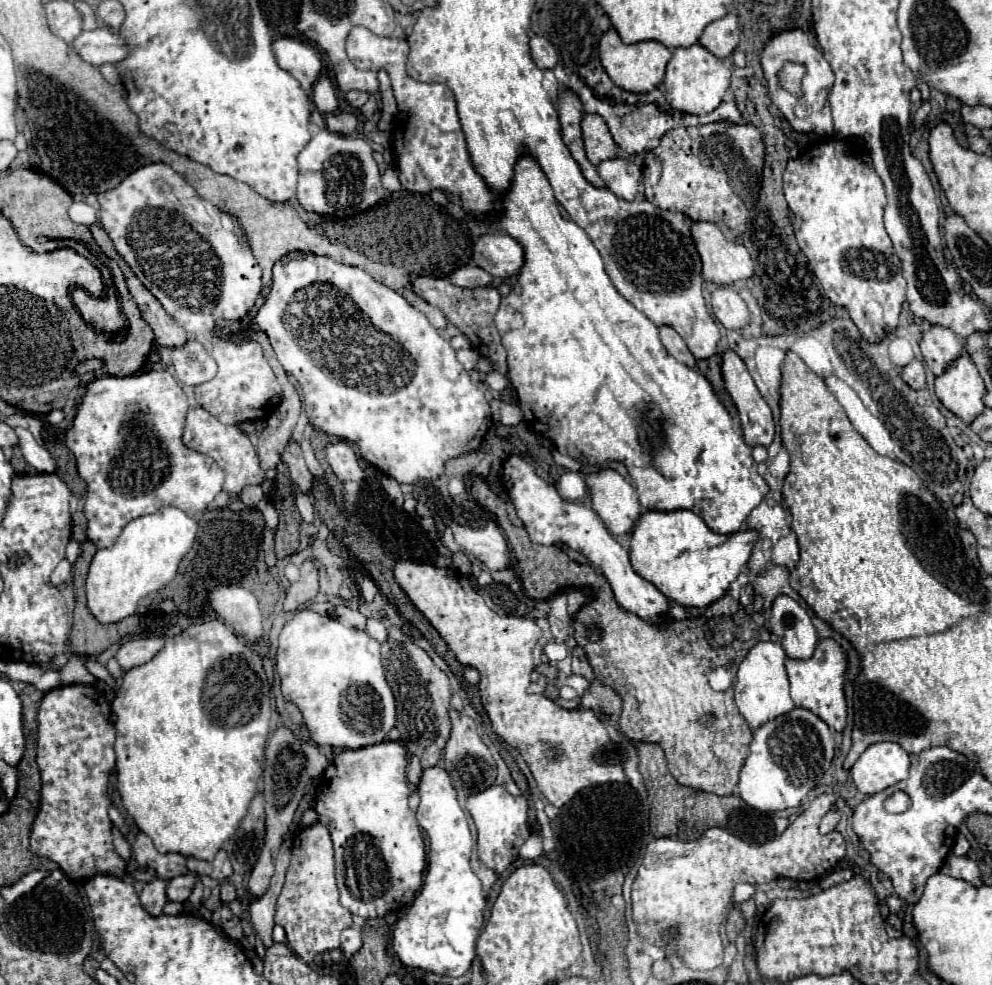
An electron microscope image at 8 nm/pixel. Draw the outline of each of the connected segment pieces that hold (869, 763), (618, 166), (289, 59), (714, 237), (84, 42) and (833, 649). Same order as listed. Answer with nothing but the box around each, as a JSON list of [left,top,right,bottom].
[[851,742,909,794],[597,158,641,200],[273,38,323,94],[691,222,755,286],[73,28,129,64],[787,640,847,732]]

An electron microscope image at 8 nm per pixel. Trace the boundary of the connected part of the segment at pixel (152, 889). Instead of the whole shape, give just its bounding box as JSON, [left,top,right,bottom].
[139,878,167,916]

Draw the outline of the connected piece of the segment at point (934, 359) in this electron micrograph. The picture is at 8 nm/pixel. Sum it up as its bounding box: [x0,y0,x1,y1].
[921,326,965,376]

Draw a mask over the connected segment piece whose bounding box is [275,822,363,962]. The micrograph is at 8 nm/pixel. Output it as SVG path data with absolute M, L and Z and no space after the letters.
M317 822L301 830L299 836L295 838L287 880L277 900L275 922L285 928L291 950L305 962L311 962L315 954L339 948L339 934L343 928L355 928L357 932L361 932L361 942L363 942L363 918L354 914L352 916L351 920L351 912L339 904L329 830L321 822Z

